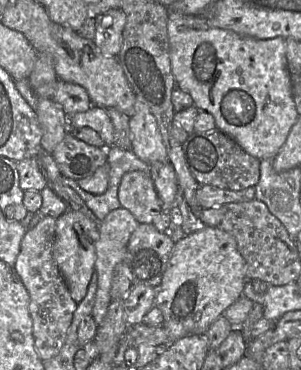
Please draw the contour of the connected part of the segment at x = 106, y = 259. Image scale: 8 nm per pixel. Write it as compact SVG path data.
M123 207L111 211L100 223L95 262L98 289L92 310L92 316L98 325L104 319L112 301L115 267L125 259L129 239L138 226L139 222L133 214Z

